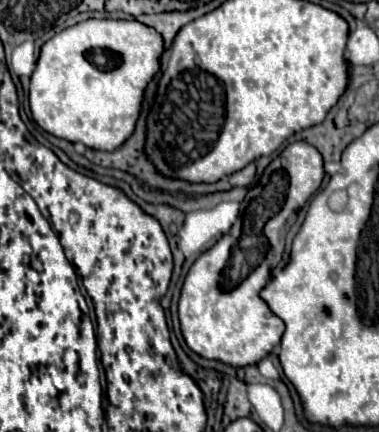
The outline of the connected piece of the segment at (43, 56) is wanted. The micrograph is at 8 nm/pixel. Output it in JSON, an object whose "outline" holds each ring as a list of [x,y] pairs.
{"outline":[[[88,19],[74,27],[56,33],[42,45],[38,65],[30,83],[30,111],[34,121],[50,135],[62,137],[70,143],[84,143],[90,149],[114,151],[134,131],[140,115],[140,103],[148,81],[160,69],[164,55],[164,41],[152,27],[144,27],[138,21],[118,19]]]}

